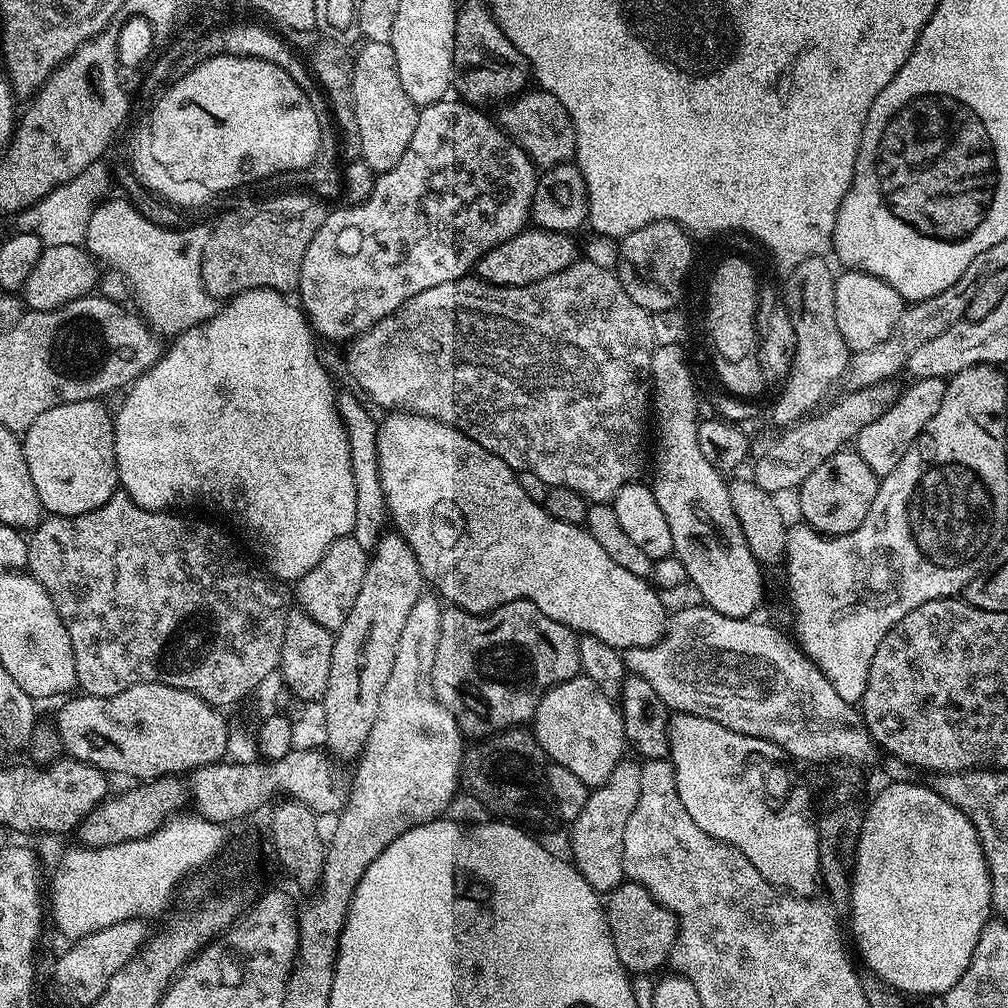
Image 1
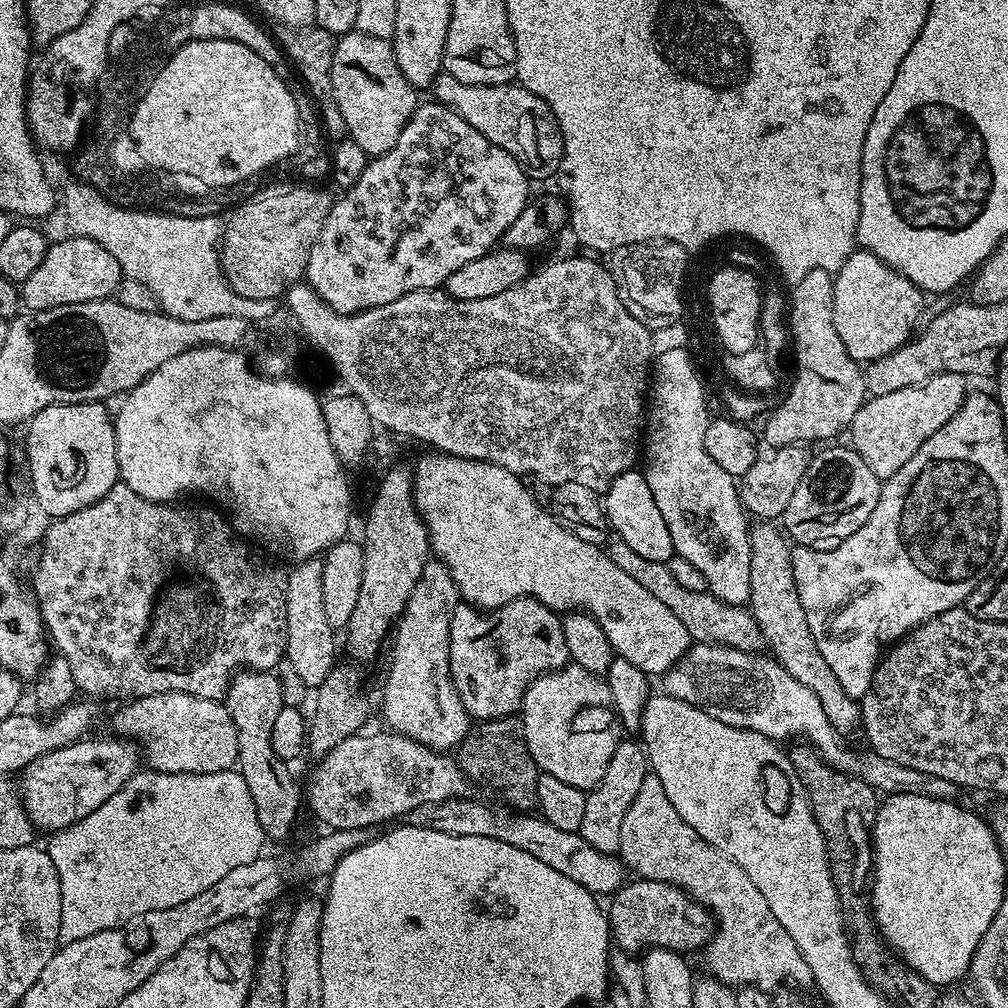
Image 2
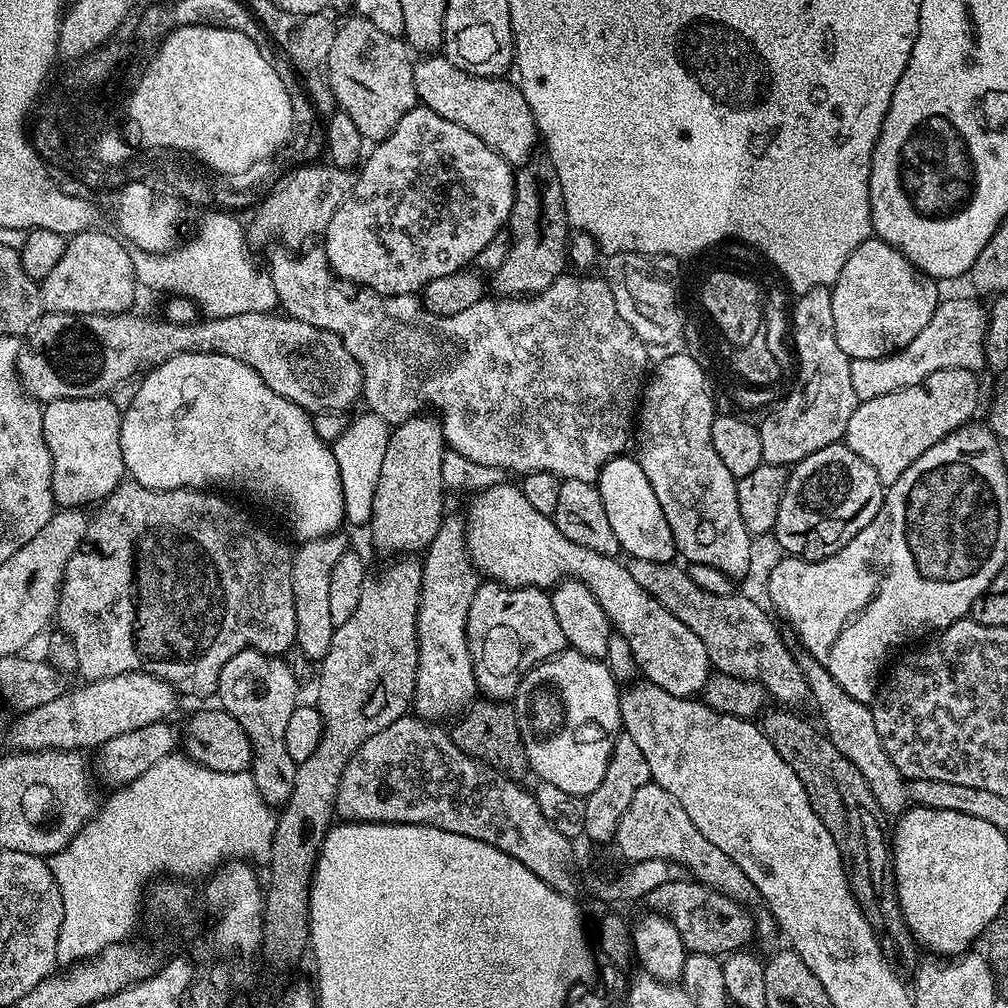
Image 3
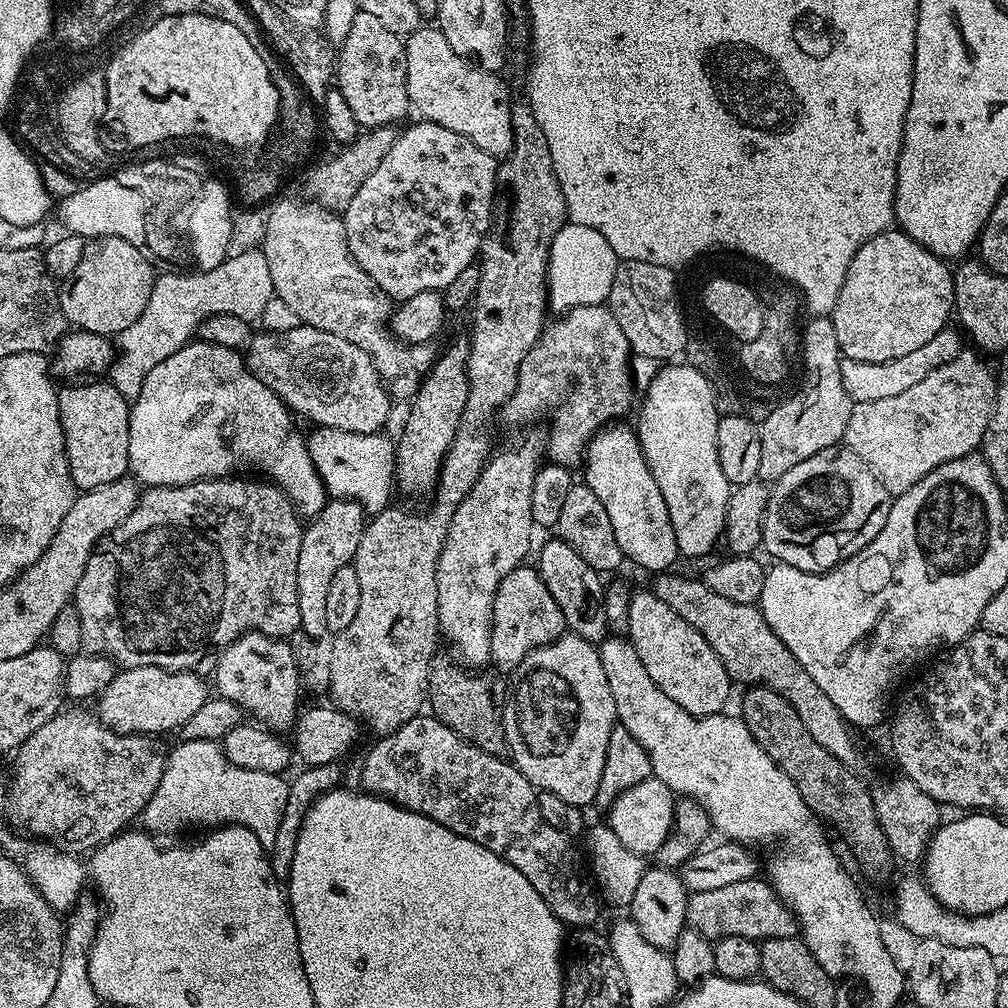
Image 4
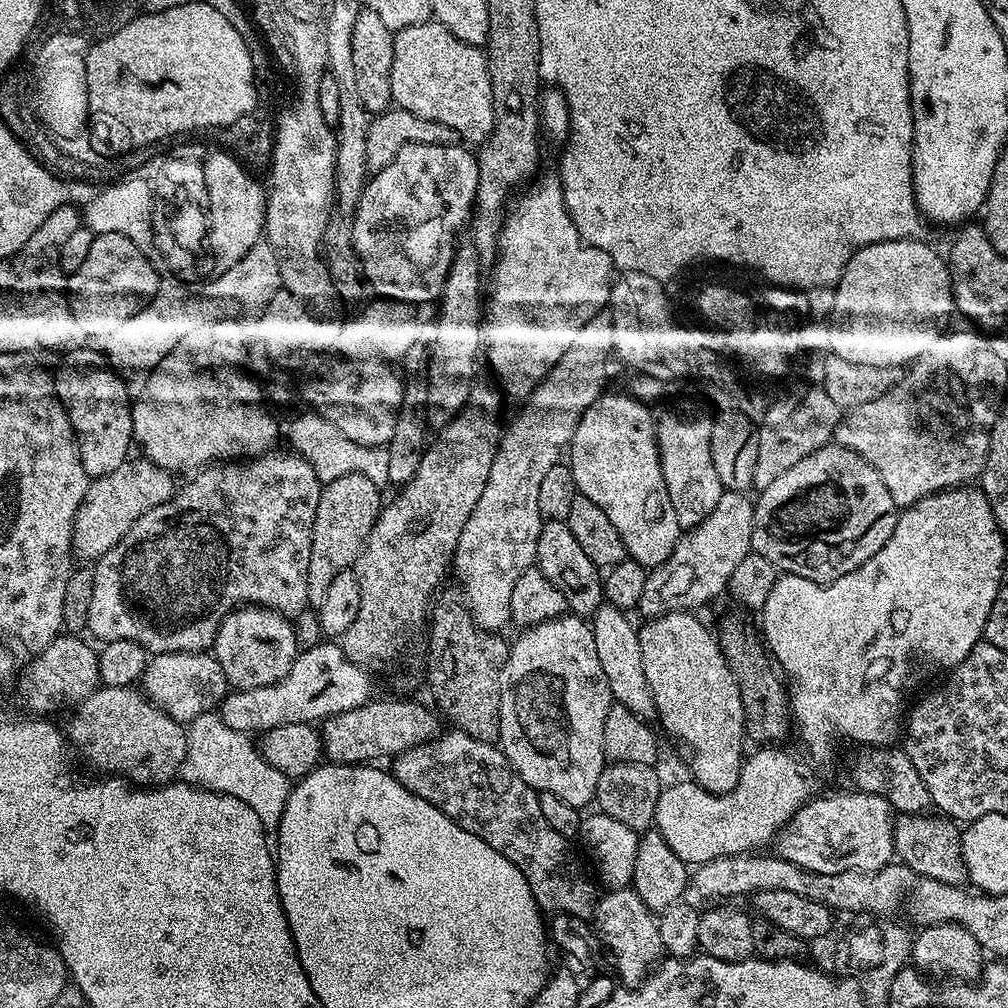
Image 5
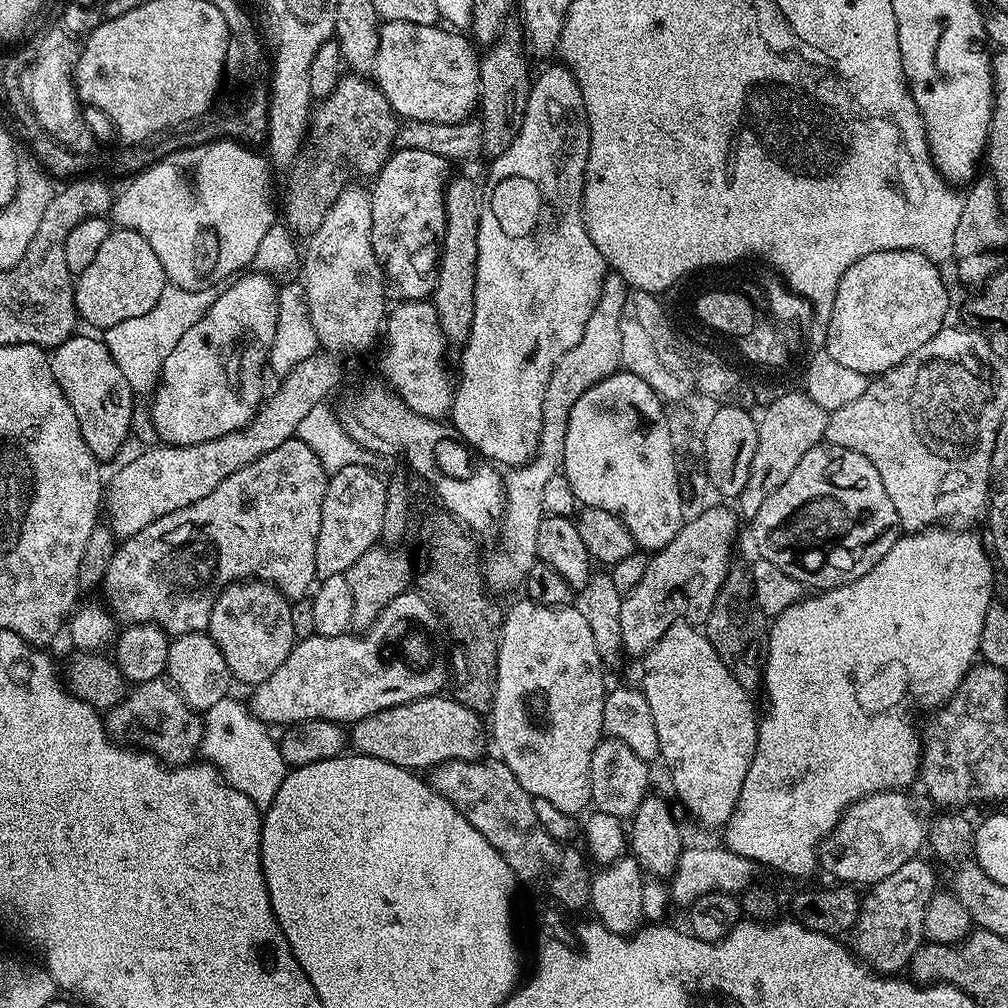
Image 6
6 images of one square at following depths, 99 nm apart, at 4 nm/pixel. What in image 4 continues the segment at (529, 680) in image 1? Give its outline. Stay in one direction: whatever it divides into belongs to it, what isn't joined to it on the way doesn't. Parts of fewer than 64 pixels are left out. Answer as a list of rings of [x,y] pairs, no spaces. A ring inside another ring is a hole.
[[[521,566],[510,570],[496,591],[492,607],[492,655],[491,659],[505,660],[512,666],[519,665],[534,648],[554,642],[565,635],[562,610],[558,602],[546,590],[539,571],[535,567]]]

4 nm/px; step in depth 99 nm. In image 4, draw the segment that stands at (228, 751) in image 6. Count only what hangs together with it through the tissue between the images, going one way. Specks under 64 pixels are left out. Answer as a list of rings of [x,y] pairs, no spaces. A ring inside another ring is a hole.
[[[185,740],[179,741],[180,745],[166,756],[162,782],[158,782],[158,790],[150,798],[142,813],[143,827],[149,833],[180,832],[189,824],[199,830],[211,830],[225,824],[240,824],[249,828],[262,842],[262,846],[271,849],[274,838],[278,838],[278,826],[282,826],[282,816],[286,810],[289,781],[283,775],[275,776],[266,774],[262,770],[246,770],[242,766],[234,766],[226,758],[223,747],[214,740]]]

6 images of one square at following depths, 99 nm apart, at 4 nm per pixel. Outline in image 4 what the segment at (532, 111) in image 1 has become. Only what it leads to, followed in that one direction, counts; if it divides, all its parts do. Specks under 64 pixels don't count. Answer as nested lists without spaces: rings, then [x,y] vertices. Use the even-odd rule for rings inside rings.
[[[436,26],[417,28],[407,37],[404,49],[409,105],[415,111],[417,108],[423,119],[470,138],[478,150],[486,150],[486,154],[497,158],[508,156],[514,142],[514,97],[508,93],[508,84],[503,80],[503,75],[485,72],[477,64],[454,54],[454,50],[450,50],[450,42],[446,42]]]

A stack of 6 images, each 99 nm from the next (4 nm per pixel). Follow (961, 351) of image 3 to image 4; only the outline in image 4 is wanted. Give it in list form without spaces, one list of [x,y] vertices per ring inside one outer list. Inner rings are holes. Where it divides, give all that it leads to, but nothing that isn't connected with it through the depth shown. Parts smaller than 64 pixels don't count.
[[[945,326],[938,334],[934,334],[934,338],[930,338],[930,342],[924,343],[918,350],[905,354],[903,358],[894,358],[890,362],[858,362],[847,358],[841,359],[842,386],[846,386],[846,394],[852,399],[853,404],[861,404],[879,402],[881,398],[894,398],[897,394],[910,390],[910,386],[922,382],[926,374],[938,370],[938,366],[950,362],[960,353],[961,333],[953,328]]]

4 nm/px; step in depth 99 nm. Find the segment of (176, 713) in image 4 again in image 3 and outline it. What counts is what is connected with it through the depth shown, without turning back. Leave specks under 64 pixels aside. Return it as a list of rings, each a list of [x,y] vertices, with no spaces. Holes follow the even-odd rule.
[[[142,671],[114,674],[114,678],[93,680],[83,686],[85,688],[73,687],[63,692],[58,698],[54,698],[54,702],[46,702],[29,712],[20,712],[16,725],[8,736],[9,742],[13,744],[11,747],[22,752],[44,752],[47,748],[61,748],[67,752],[89,750],[88,748],[96,750],[101,744],[110,742],[110,738],[118,738],[118,734],[130,734],[130,730],[142,730],[142,726],[150,726],[159,720],[168,720],[176,708],[178,699],[178,693],[172,685],[162,678]]]

